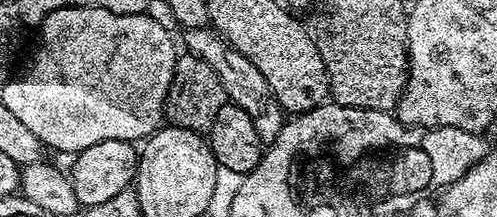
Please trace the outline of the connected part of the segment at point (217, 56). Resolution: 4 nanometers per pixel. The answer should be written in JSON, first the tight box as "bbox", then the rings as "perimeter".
{"bbox":[182,27,286,147],"perimeter":[[[211,27],[186,29],[183,30],[182,36],[184,36],[184,45],[188,48],[185,50],[191,56],[201,57],[203,61],[210,63],[210,67],[214,67],[218,79],[222,79],[222,87],[229,102],[242,107],[242,111],[250,115],[250,120],[254,122],[254,131],[258,131],[261,146],[267,147],[274,139],[278,139],[278,131],[282,131],[286,114],[278,99],[274,99],[274,91],[270,91],[270,83],[262,79],[262,71],[258,71],[258,67],[254,67],[254,63],[250,63],[246,55],[242,55],[221,33]]]}

